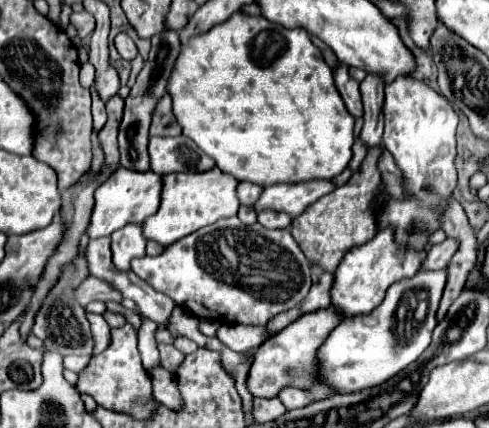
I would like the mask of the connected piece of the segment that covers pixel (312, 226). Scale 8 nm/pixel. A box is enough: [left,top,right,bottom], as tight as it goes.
[290,147,382,273]

